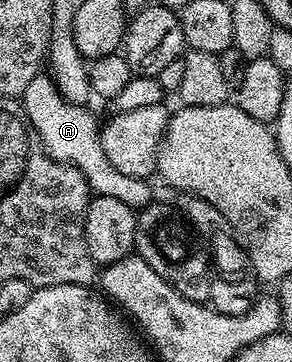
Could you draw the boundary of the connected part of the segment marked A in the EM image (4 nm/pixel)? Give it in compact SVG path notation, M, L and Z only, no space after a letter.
M47 73L37 74L30 84L26 84L22 105L28 123L38 132L44 151L55 162L65 162L78 168L82 176L86 176L88 189L93 195L114 196L114 200L122 200L122 204L133 208L143 208L153 201L154 194L145 179L122 176L122 172L118 172L118 168L106 160L106 152L102 152L100 143L100 126L95 116L87 110L89 107L67 102Z

